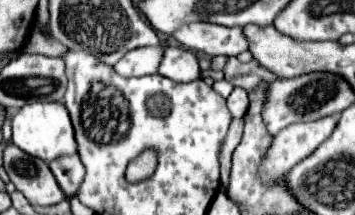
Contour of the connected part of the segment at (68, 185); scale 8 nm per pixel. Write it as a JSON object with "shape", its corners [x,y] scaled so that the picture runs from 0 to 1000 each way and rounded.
{"shape":[[[192,721],[192,730],[169,730],[135,758],[141,795],[152,805],[169,879],[180,888],[180,907],[197,926],[220,898],[220,870],[237,833],[237,777],[220,721]]]}

